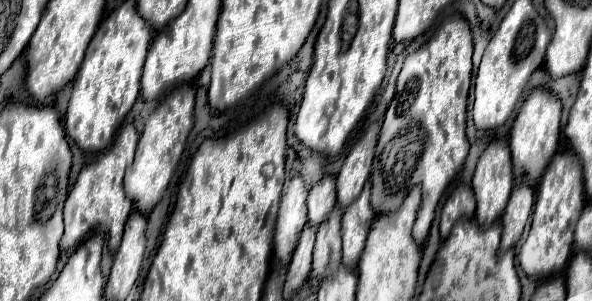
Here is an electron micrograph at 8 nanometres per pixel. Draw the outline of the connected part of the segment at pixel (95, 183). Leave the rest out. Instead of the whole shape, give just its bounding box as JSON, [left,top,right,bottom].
[60,124,138,254]

